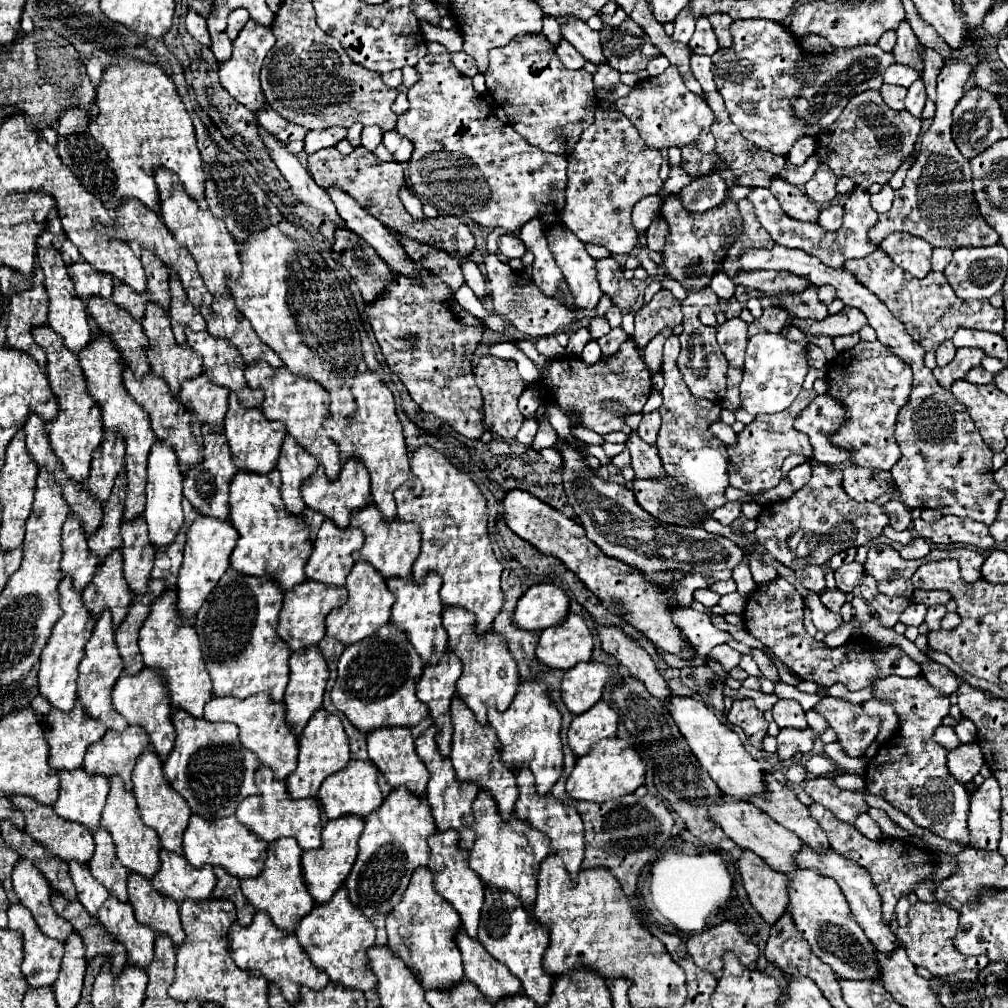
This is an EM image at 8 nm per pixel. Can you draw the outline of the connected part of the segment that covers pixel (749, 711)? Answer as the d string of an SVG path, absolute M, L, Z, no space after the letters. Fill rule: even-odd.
M751 698L733 700L733 708L727 712L727 720L729 724L741 726L747 734L747 740L755 748L761 748L761 740L767 734L767 720L763 718L763 712L755 706Z

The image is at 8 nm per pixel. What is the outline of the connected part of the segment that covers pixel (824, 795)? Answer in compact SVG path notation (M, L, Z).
M813 778L805 782L803 788L815 802L819 802L821 806L825 806L827 810L831 810L839 820L853 824L855 816L859 812L867 812L867 804L861 796L861 792L849 792L849 790L841 790L833 784L831 778Z

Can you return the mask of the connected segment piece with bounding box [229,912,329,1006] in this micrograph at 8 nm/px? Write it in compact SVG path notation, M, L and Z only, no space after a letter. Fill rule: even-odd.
M257 912L253 916L253 922L249 926L239 926L237 922L229 928L229 952L233 962L245 970L245 972L259 972L267 978L267 982L273 982L281 988L281 994L291 1002L293 1006L301 998L301 986L307 986L311 990L321 990L327 986L329 976L313 966L309 958L305 958L305 952L301 950L295 934L285 934L283 930L275 930L273 922L265 912Z

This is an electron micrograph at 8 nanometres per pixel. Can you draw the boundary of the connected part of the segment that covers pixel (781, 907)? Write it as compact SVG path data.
M743 850L743 856L737 860L737 868L751 906L765 922L775 924L785 912L785 874L773 870L763 858L749 850Z

